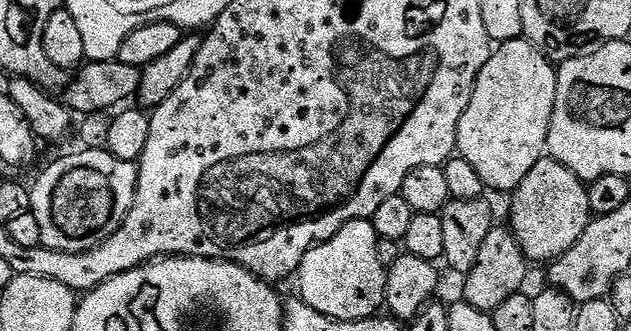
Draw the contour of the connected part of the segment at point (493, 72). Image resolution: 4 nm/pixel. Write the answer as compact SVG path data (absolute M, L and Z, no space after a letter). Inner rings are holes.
M522 37L502 43L481 68L472 99L459 121L457 150L460 155L463 153L462 161L477 172L484 187L491 189L492 186L495 190L514 192L523 183L525 176L529 176L533 164L537 164L539 159L544 157L548 149L547 137L557 92L557 70L551 65L552 59L544 51Z

